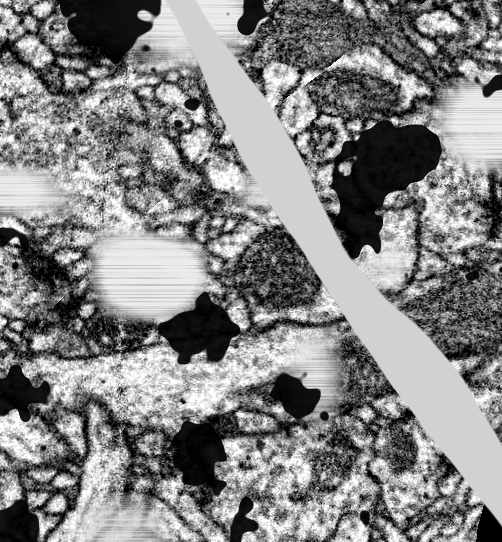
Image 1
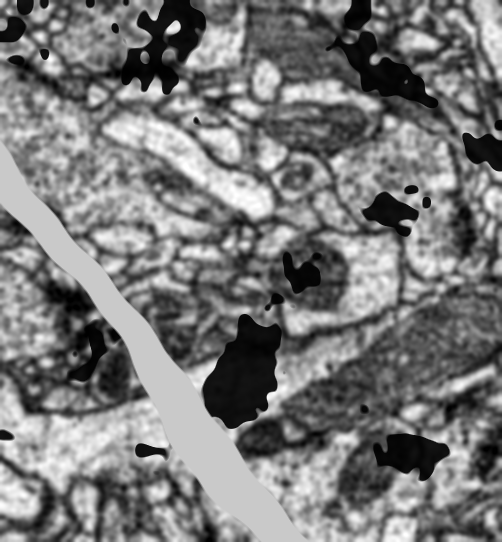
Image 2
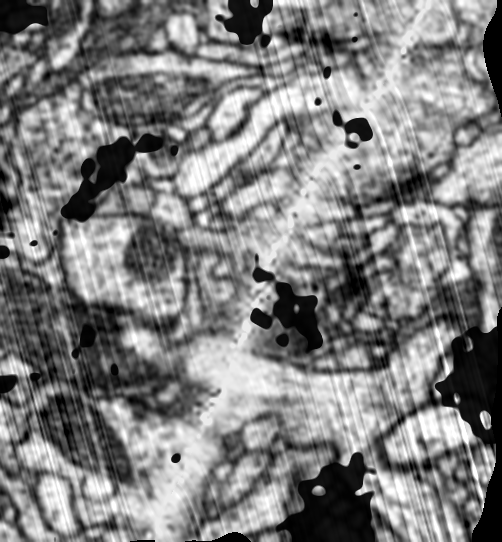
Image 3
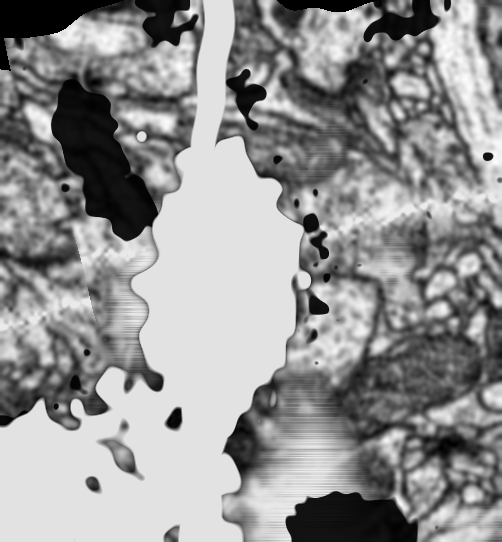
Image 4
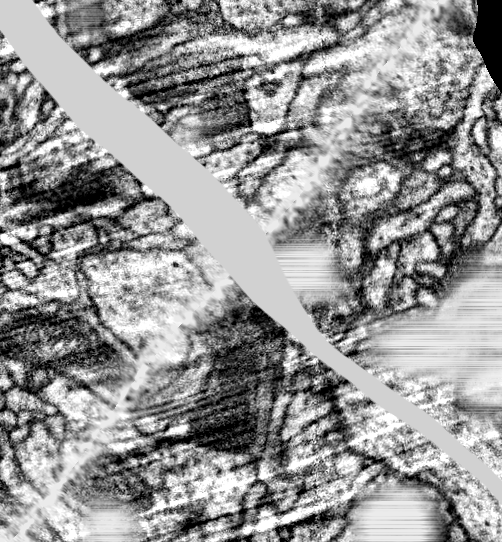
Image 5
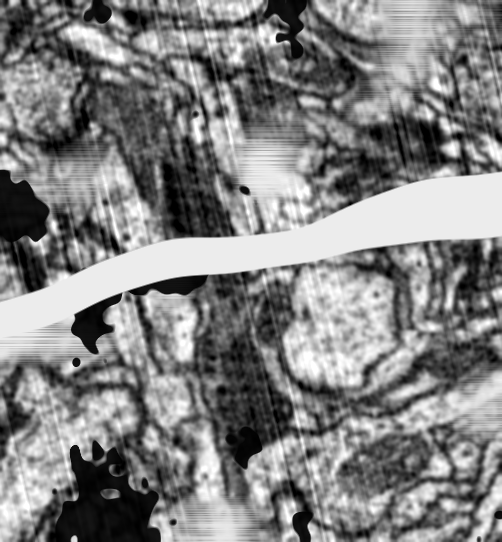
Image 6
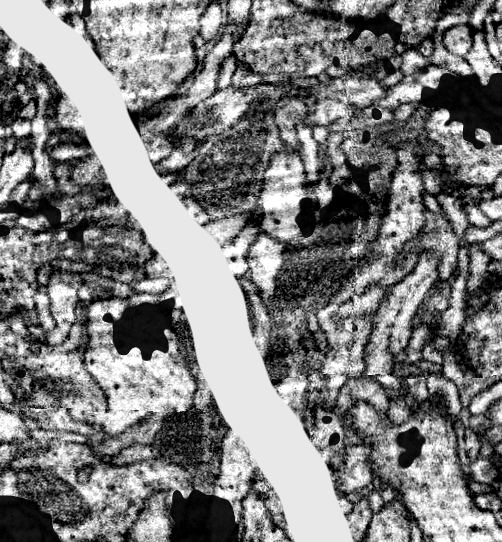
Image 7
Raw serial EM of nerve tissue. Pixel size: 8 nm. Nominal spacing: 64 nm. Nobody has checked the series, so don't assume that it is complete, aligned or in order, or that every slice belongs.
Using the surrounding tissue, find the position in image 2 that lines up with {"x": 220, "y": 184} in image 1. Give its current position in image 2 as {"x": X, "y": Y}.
{"x": 236, "y": 198}

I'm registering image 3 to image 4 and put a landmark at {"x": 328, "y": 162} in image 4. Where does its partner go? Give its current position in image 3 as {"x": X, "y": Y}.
{"x": 100, "y": 101}

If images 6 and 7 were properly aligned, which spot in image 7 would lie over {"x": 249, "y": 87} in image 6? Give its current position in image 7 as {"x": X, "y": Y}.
{"x": 255, "y": 140}

